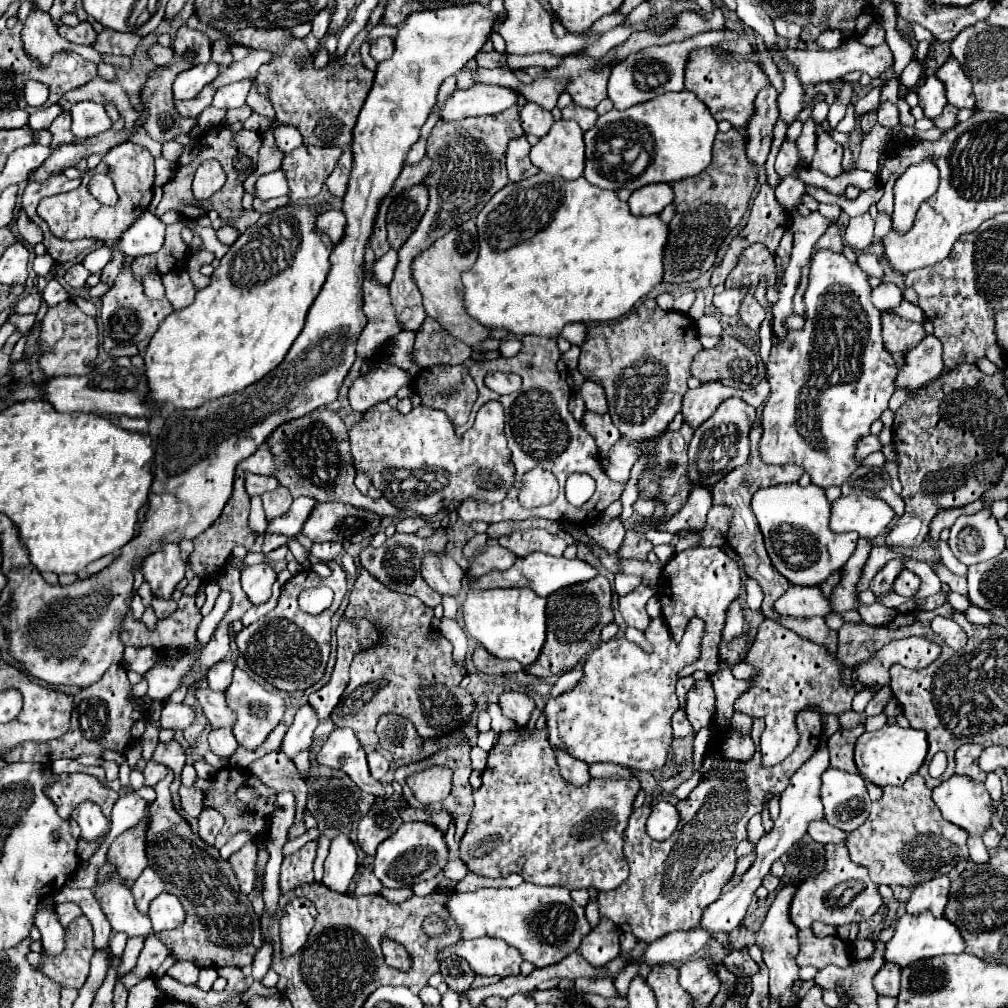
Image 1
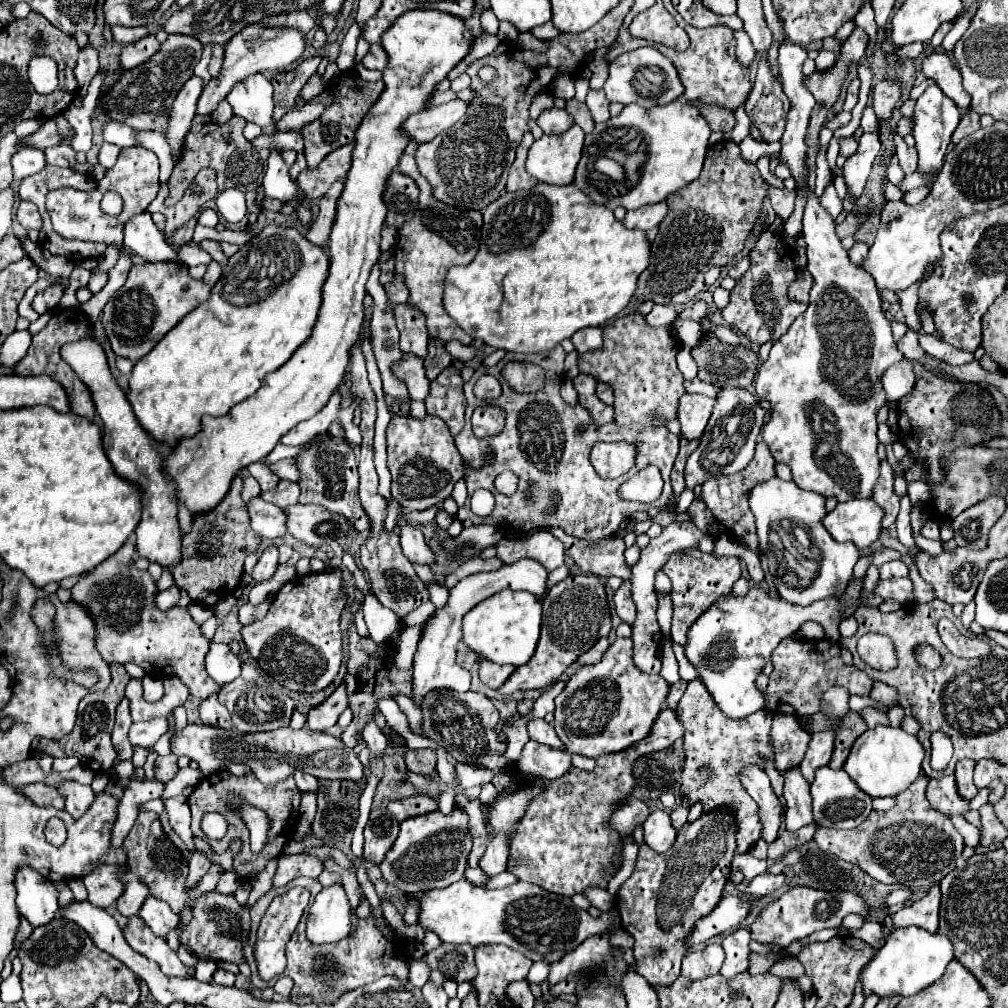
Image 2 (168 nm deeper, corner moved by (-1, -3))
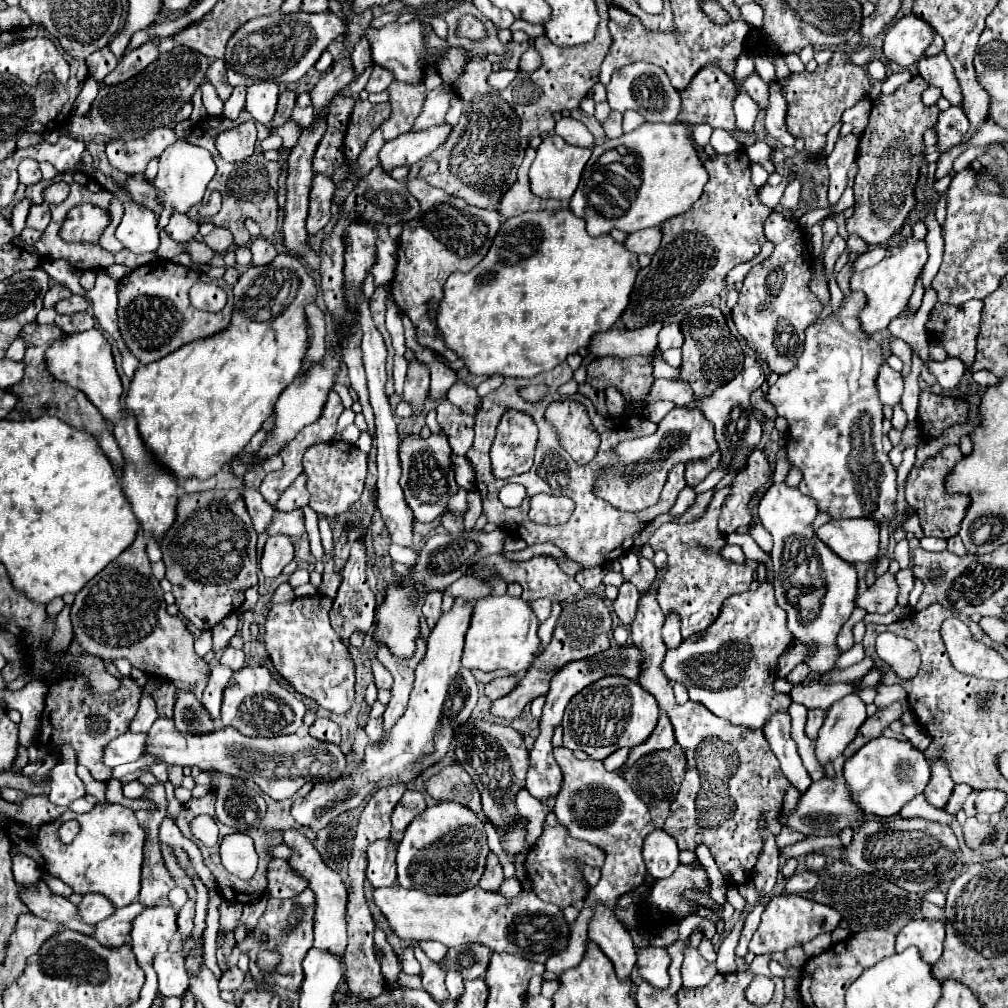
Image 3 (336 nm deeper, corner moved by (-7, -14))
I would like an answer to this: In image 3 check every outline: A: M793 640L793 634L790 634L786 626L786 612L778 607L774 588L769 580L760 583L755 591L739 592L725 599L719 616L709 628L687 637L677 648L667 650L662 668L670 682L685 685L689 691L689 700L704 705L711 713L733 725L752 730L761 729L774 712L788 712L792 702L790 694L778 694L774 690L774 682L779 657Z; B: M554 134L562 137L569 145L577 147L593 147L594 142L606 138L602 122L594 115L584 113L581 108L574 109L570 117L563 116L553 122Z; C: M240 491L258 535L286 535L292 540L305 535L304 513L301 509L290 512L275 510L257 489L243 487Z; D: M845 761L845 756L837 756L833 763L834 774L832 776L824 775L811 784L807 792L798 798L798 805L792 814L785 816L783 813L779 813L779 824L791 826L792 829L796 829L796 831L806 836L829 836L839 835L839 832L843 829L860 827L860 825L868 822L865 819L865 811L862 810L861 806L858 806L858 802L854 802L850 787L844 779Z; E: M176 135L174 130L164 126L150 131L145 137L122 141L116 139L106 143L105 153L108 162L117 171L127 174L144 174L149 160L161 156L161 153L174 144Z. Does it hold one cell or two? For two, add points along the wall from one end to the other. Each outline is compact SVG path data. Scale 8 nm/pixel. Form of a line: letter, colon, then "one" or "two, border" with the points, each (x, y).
A: one
B: two, border (570, 116), (576, 118), (584, 125), (594, 141)
C: two, border (275, 510), (266, 530), (267, 533)
D: one
E: one

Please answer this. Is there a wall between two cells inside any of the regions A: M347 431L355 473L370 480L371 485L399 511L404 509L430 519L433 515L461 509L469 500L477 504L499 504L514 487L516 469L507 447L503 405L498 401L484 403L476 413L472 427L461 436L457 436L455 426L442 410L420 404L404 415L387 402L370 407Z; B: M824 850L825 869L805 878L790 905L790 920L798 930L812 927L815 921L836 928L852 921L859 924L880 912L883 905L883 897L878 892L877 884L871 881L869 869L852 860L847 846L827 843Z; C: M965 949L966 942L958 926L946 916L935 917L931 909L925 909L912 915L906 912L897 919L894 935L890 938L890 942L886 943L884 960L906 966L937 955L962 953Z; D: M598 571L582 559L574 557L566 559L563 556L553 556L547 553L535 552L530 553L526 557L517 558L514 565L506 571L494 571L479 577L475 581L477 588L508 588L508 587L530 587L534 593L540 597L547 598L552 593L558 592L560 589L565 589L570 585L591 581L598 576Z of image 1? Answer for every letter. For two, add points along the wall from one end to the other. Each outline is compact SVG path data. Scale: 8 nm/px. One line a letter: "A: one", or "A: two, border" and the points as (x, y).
A: one
B: one
C: one
D: one

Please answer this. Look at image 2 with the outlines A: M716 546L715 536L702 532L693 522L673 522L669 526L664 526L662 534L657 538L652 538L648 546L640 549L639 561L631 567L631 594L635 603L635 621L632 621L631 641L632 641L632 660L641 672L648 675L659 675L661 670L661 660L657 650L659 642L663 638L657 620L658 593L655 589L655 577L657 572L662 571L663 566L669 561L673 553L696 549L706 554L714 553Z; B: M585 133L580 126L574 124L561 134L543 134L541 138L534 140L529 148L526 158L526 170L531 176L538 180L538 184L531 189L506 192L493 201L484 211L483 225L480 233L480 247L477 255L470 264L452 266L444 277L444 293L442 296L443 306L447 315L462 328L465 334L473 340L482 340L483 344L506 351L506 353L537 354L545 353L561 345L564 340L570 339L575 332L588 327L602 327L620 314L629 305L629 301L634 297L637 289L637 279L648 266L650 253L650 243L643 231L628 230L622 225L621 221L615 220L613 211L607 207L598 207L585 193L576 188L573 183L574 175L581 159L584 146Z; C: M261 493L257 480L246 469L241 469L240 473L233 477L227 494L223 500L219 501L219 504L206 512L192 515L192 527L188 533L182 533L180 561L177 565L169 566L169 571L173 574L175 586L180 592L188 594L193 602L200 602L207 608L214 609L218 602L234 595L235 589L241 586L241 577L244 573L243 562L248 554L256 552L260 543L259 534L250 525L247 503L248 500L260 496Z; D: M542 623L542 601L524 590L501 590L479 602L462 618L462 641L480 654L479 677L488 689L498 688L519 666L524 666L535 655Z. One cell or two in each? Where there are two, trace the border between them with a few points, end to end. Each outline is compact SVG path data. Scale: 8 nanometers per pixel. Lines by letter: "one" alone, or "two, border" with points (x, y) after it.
A: one
B: two, border (538, 183), (544, 182), (556, 185), (571, 183)
C: two, border (240, 473), (241, 498), (246, 503)
D: two, border (483, 658), (497, 663), (509, 664), (515, 668)

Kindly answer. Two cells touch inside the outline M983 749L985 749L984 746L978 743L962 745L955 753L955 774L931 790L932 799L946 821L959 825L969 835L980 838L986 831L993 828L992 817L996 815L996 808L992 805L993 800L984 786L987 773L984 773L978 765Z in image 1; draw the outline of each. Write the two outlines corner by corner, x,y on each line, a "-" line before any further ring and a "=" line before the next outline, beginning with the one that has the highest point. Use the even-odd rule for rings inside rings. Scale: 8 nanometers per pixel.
967,743
957,749
955,753
955,774
984,782
987,773
984,773
978,765
983,749
985,749
984,746
978,743
=
953,774
950,779
931,790
932,799
946,821
959,825
969,835
981,838
986,831
993,828
992,817
996,815
993,800
984,785
984,782
972,780
970,777

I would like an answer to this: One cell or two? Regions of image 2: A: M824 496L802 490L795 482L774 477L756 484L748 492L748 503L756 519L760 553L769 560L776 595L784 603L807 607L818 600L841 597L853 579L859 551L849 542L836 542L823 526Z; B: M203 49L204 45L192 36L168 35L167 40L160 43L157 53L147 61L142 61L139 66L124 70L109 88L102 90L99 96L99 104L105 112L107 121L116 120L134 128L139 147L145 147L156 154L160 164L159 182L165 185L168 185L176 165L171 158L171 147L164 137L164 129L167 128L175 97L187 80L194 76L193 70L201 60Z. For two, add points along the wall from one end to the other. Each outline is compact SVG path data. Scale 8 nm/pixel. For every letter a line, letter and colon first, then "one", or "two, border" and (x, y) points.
A: one
B: two, border (135, 129), (155, 129), (163, 133)

